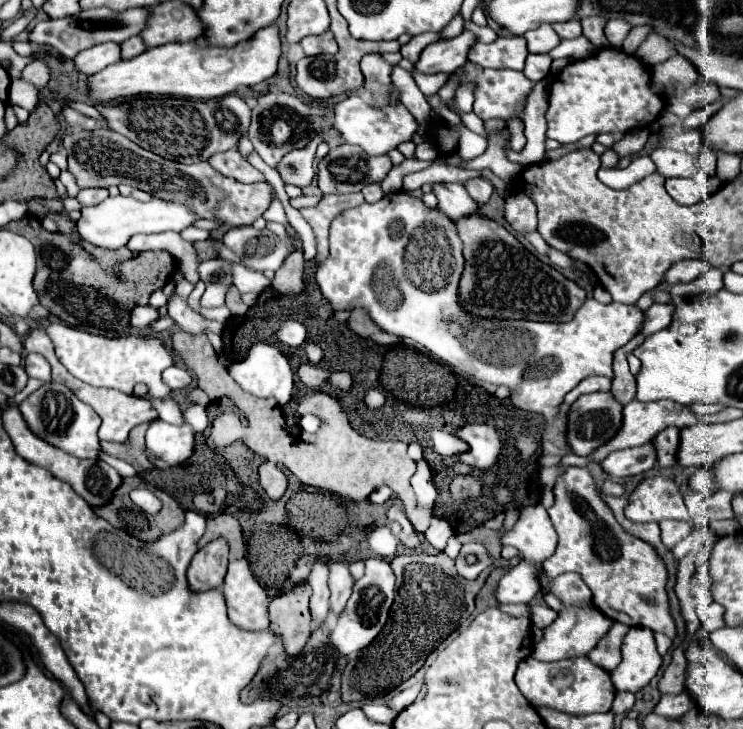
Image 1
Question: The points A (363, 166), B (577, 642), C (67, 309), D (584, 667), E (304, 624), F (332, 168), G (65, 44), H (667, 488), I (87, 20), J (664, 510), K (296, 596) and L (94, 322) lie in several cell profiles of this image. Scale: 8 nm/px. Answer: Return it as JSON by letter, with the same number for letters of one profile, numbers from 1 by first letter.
{"A":1,"B":2,"C":3,"D":4,"E":5,"F":1,"G":6,"H":7,"I":6,"J":7,"K":5,"L":3}

